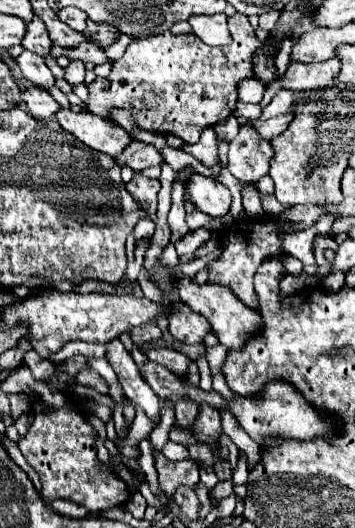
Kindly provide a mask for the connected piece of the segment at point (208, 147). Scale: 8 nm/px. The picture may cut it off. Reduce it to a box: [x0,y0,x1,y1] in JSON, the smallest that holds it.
[185,127,219,167]

